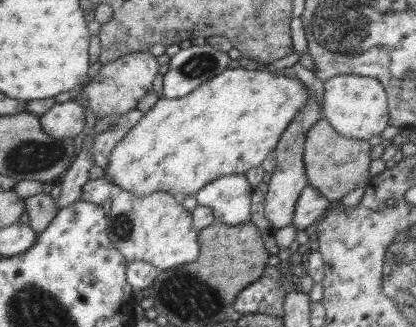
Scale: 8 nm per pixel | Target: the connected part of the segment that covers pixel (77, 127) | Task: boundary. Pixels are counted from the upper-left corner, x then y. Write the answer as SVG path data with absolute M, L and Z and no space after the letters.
M73 98L63 104L55 104L40 116L41 128L57 140L74 138L86 125L86 112Z

